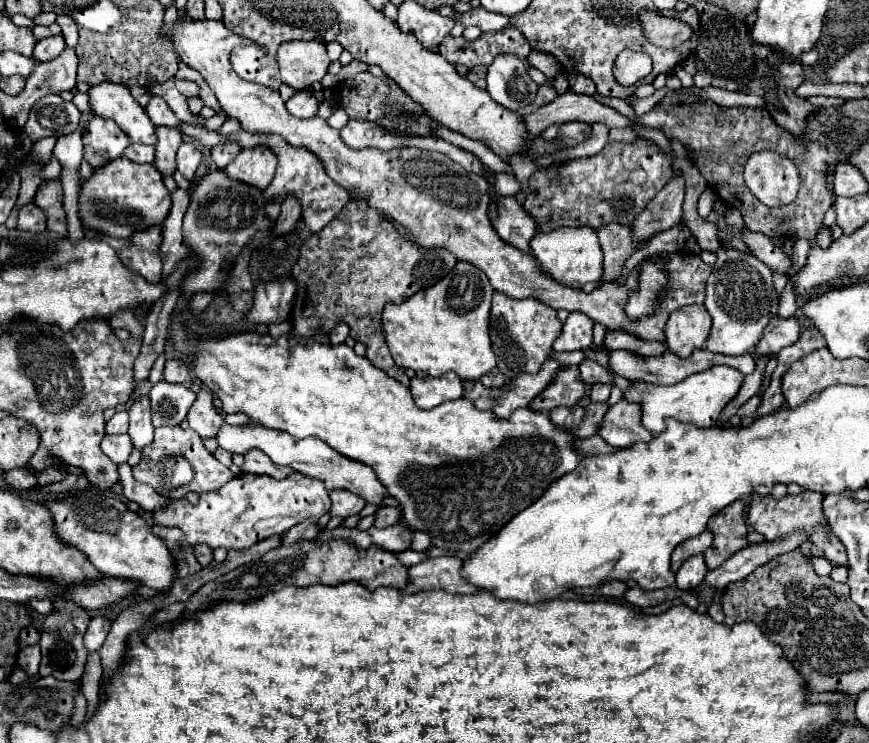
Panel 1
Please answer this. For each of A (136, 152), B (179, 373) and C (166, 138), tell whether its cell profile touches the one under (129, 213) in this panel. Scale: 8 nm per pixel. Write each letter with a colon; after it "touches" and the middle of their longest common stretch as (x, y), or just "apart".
A: touches (136, 162)
B: apart
C: touches (157, 169)

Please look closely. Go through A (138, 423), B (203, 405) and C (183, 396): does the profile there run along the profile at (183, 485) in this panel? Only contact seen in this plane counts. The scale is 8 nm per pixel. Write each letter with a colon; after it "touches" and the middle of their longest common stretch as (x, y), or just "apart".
A: touches (151, 441)
B: touches (195, 432)
C: touches (167, 425)

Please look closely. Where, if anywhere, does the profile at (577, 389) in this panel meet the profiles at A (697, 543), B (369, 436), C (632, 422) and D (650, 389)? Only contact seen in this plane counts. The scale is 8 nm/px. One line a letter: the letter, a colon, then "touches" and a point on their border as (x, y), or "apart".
A: apart
B: touches (537, 411)
C: apart
D: apart

